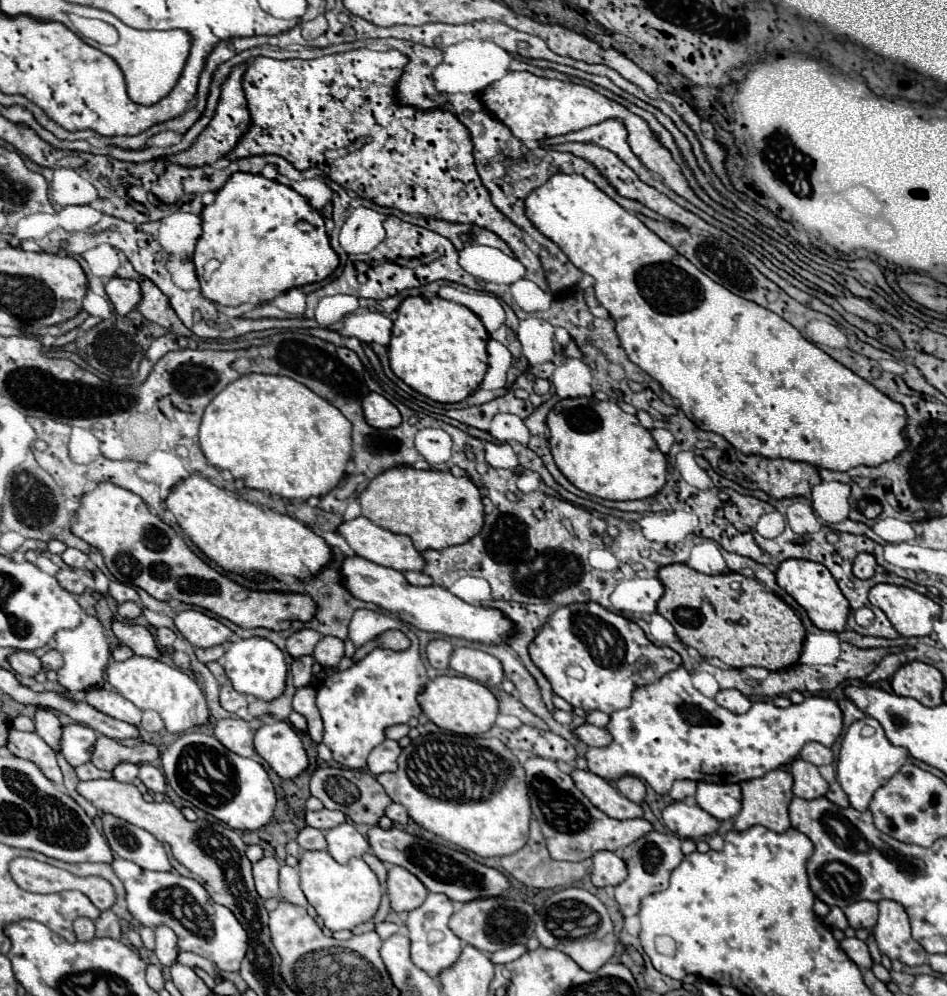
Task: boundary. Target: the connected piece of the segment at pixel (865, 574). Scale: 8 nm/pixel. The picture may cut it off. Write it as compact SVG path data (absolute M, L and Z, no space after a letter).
M865 552L857 554L857 558L853 562L853 574L857 578L861 578L861 580L871 578L875 574L875 568L877 568L877 562L875 562L875 558L871 554L865 554Z

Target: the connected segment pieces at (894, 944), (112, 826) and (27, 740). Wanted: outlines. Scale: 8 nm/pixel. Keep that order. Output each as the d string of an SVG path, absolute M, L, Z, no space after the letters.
M881 900L879 918L873 928L879 950L891 960L899 960L907 966L921 966L927 960L927 952L913 940L909 918L901 904L893 900Z
M103 814L101 820L105 838L117 856L131 860L145 870L161 870L161 872L173 870L173 866L167 860L165 848L151 832L137 828L129 822L121 822L111 814Z
M11 728L7 748L11 754L33 762L51 782L55 782L55 784L63 782L63 774L59 770L55 752L35 732L21 732L21 730Z

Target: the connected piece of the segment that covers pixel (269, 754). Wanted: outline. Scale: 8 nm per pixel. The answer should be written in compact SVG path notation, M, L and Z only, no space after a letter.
M283 720L261 726L255 732L255 750L281 778L293 780L309 766L299 734Z

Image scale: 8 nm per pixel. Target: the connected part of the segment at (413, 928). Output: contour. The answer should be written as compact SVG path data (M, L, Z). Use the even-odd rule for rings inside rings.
M429 894L427 900L419 908L411 910L405 920L411 940L411 960L431 978L437 978L445 968L453 966L461 956L461 940L447 926L451 914L453 914L453 902L445 894Z

